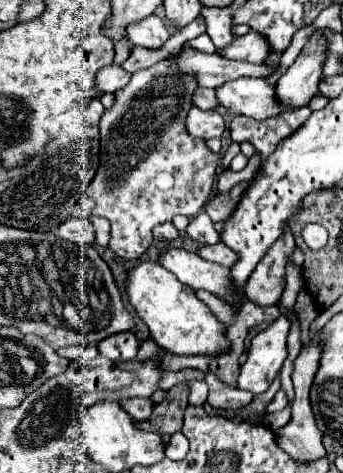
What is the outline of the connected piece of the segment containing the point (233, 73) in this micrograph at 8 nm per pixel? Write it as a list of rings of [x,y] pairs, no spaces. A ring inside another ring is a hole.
[[[195,50],[181,52],[177,56],[177,64],[181,72],[191,72],[197,78],[199,86],[219,88],[225,82],[251,76],[251,78],[269,78],[277,72],[277,64],[249,64],[227,60],[219,54],[203,54]]]

